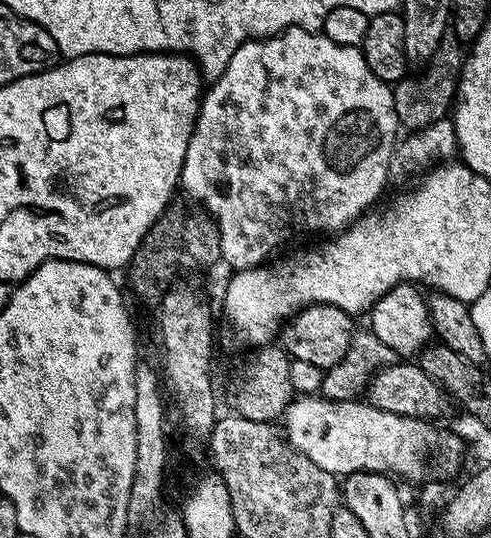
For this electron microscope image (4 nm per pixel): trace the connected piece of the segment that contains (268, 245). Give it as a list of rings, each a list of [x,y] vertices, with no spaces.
[[[292,26],[288,30],[282,31],[281,34],[274,34],[271,38],[259,38],[244,43],[236,48],[236,52],[232,56],[232,60],[228,60],[228,68],[224,68],[217,80],[203,93],[202,106],[198,109],[198,123],[194,125],[192,136],[188,140],[188,152],[184,156],[184,164],[182,165],[182,176],[180,179],[181,193],[186,193],[194,202],[199,202],[199,207],[204,208],[218,222],[220,232],[220,252],[222,253],[221,261],[230,265],[231,271],[251,270],[253,266],[261,266],[267,261],[266,258],[273,252],[277,246],[282,246],[289,240],[293,234],[298,234],[301,230],[330,230],[326,232],[337,232],[346,229],[355,218],[364,214],[371,209],[370,206],[382,194],[382,189],[388,186],[387,174],[389,172],[389,158],[393,154],[394,147],[400,138],[400,125],[396,116],[396,109],[393,107],[393,89],[387,83],[381,82],[377,76],[368,68],[368,64],[364,60],[361,49],[357,46],[341,46],[332,40],[328,40],[325,34],[312,30],[305,30],[302,26]]]

